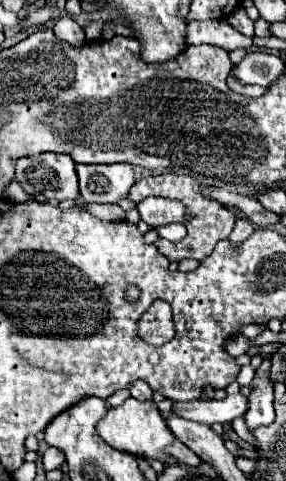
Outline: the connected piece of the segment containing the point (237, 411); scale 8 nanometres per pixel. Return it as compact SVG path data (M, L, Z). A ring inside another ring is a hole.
M241 393L227 395L223 401L201 397L201 399L187 401L187 403L173 403L175 415L179 415L183 419L205 423L205 425L231 423L235 417L243 417L247 409L249 409L247 397L243 397Z

